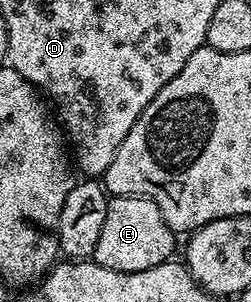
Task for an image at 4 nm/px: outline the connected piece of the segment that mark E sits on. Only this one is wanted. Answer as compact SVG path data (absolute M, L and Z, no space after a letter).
M118 195L109 198L106 221L102 221L94 262L106 265L106 269L118 269L126 273L151 269L153 265L162 265L173 258L176 239L177 232L164 220L154 201L142 195Z

